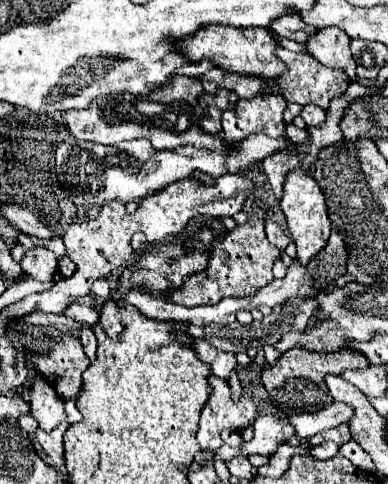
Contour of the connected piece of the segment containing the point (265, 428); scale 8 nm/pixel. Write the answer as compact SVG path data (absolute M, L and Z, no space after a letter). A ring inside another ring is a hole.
M274 414L258 416L254 420L252 428L254 428L254 438L248 444L240 446L232 452L230 452L230 448L226 452L222 448L216 452L216 458L220 456L224 462L228 462L234 456L248 456L248 454L270 456L276 452L276 448L280 444L284 444L288 438L292 438L296 434L294 426L288 422L288 416L274 416Z

